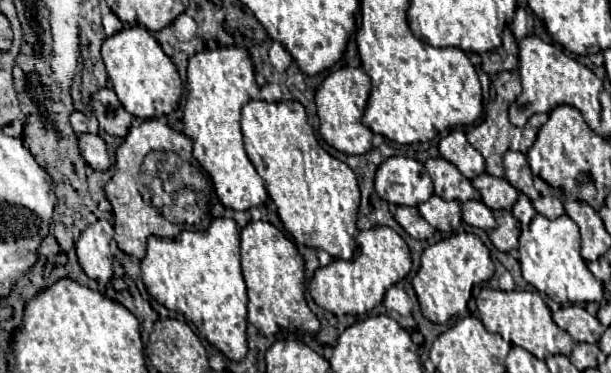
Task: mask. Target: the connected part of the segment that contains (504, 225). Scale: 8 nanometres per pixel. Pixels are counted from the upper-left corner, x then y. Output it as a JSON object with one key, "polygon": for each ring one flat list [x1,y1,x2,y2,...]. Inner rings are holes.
{"polygon":[[496,210,496,228,488,232,492,244,502,250,502,252,512,252,518,246,518,236,520,236,520,224,508,210]]}

